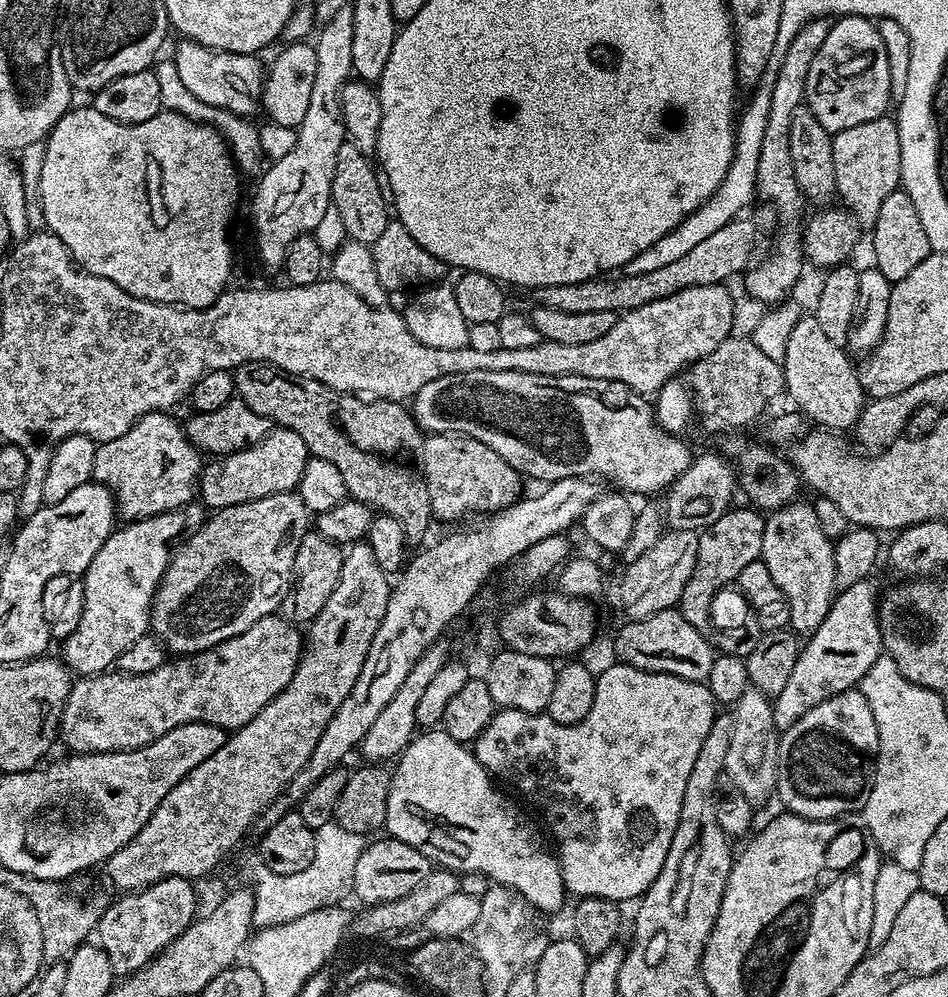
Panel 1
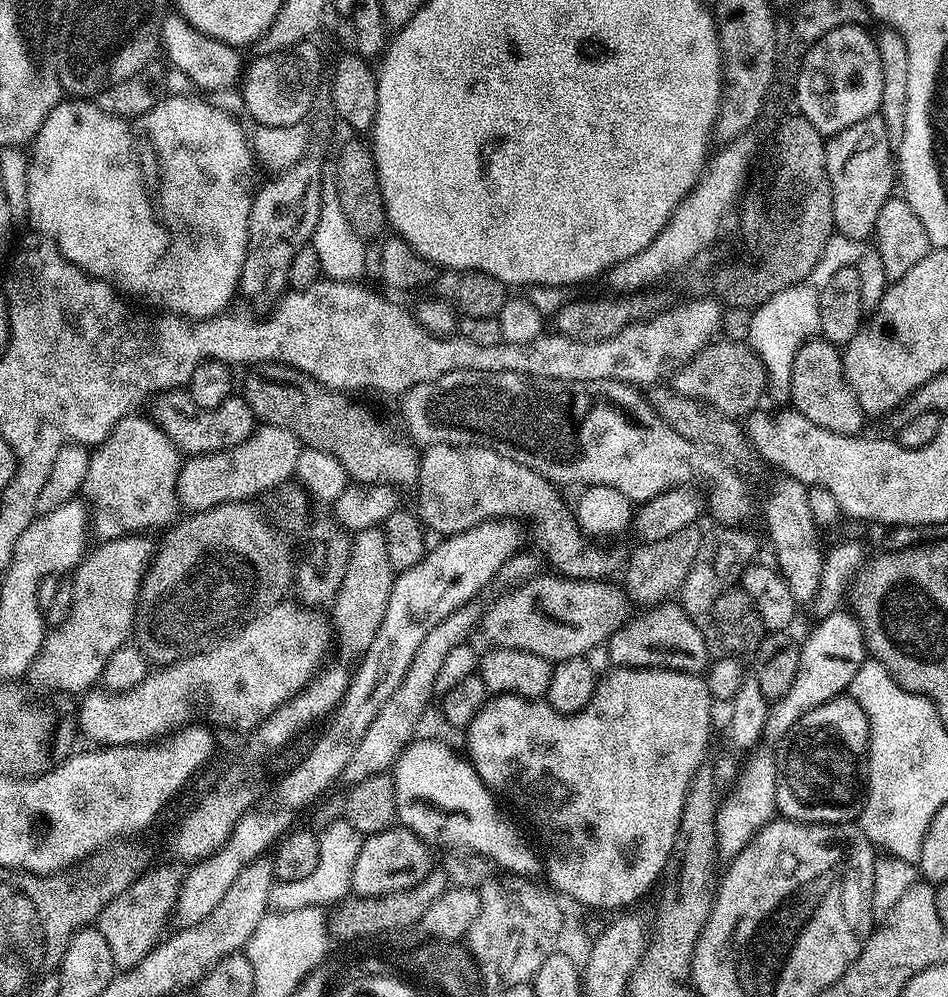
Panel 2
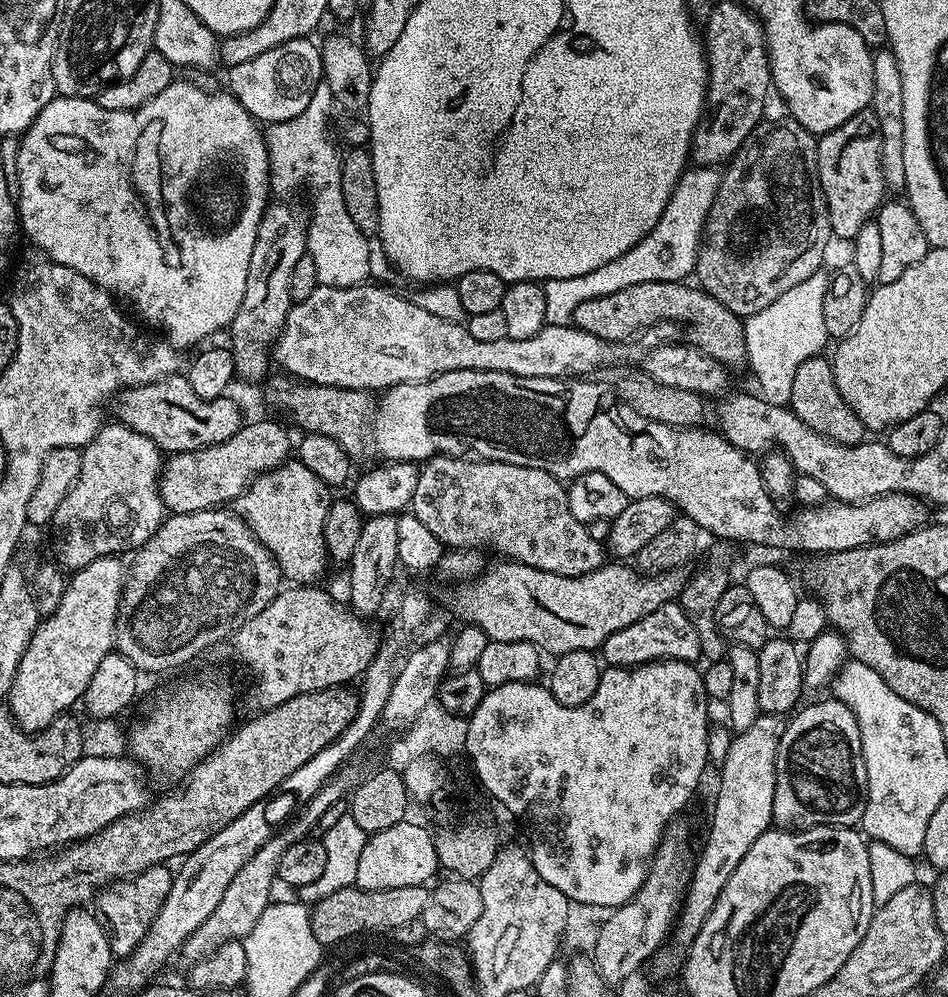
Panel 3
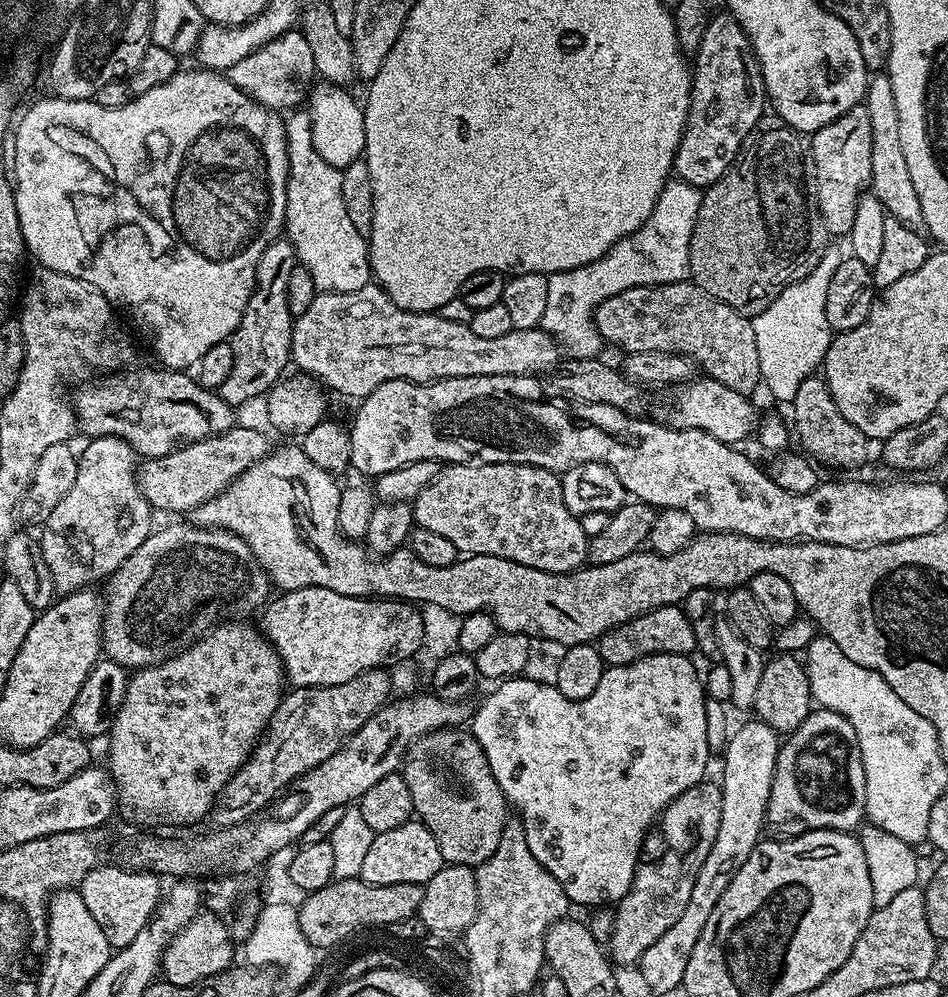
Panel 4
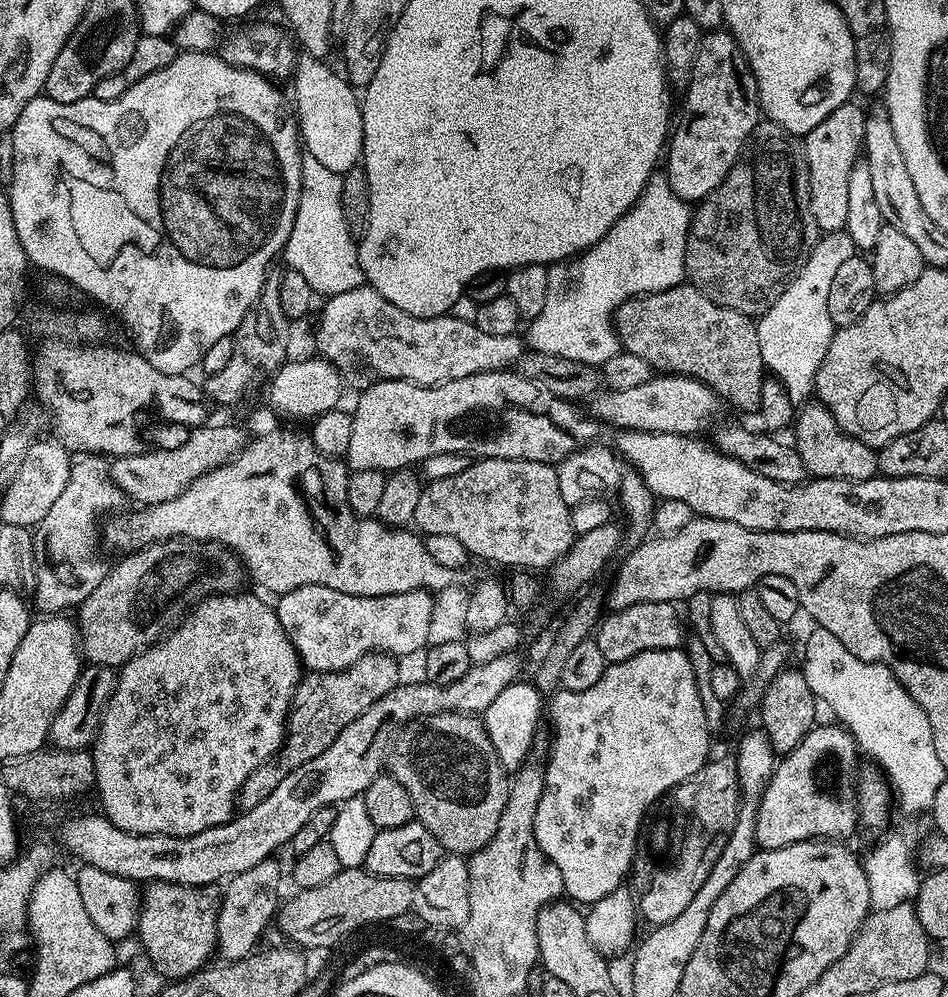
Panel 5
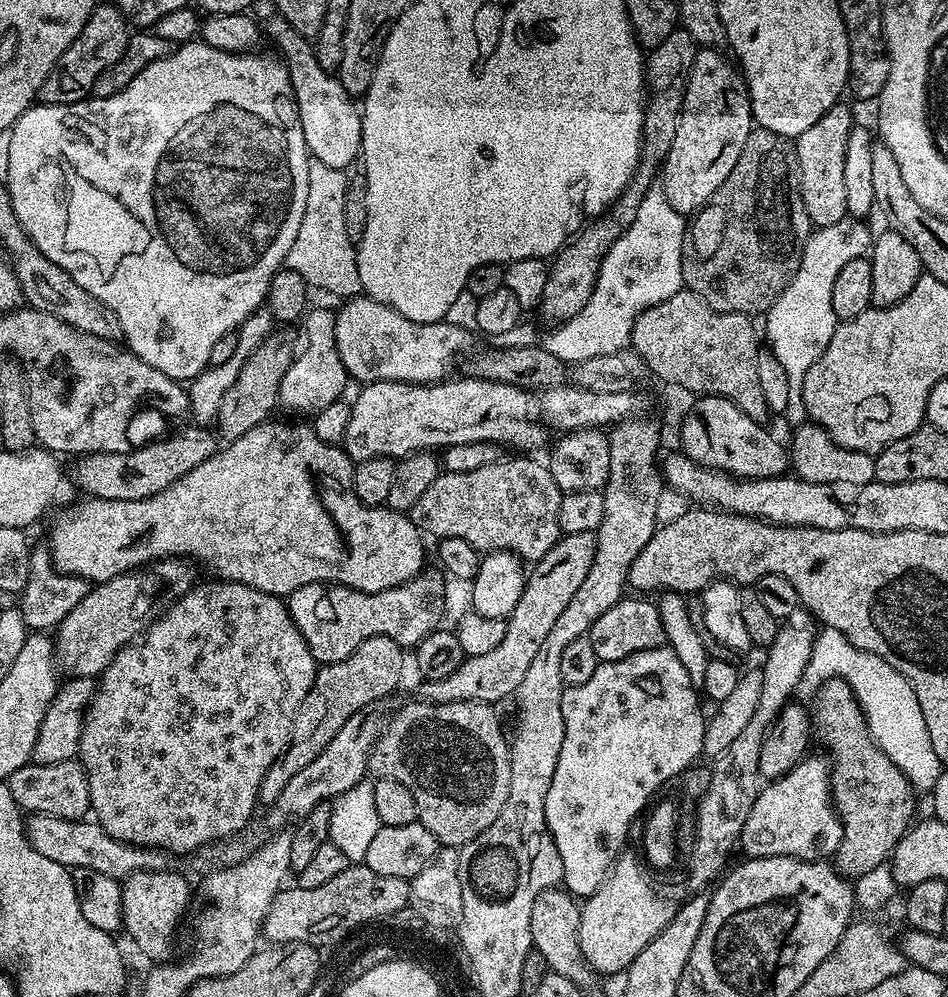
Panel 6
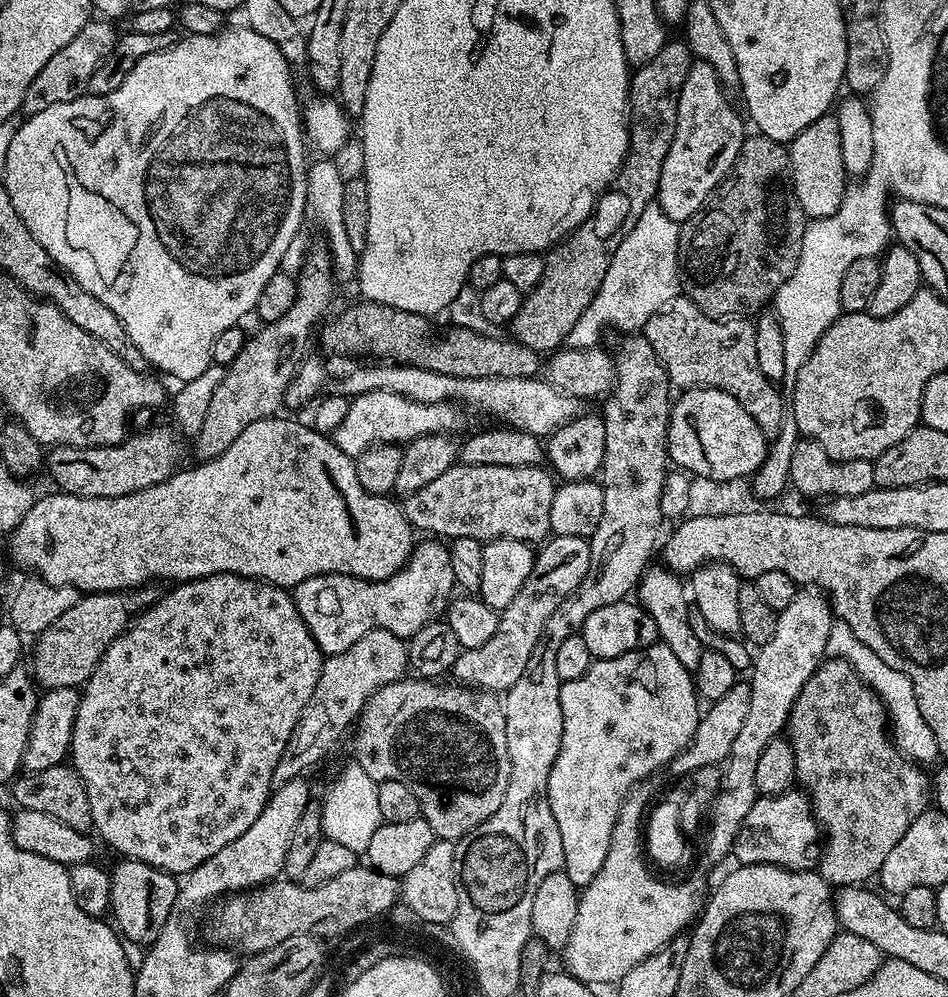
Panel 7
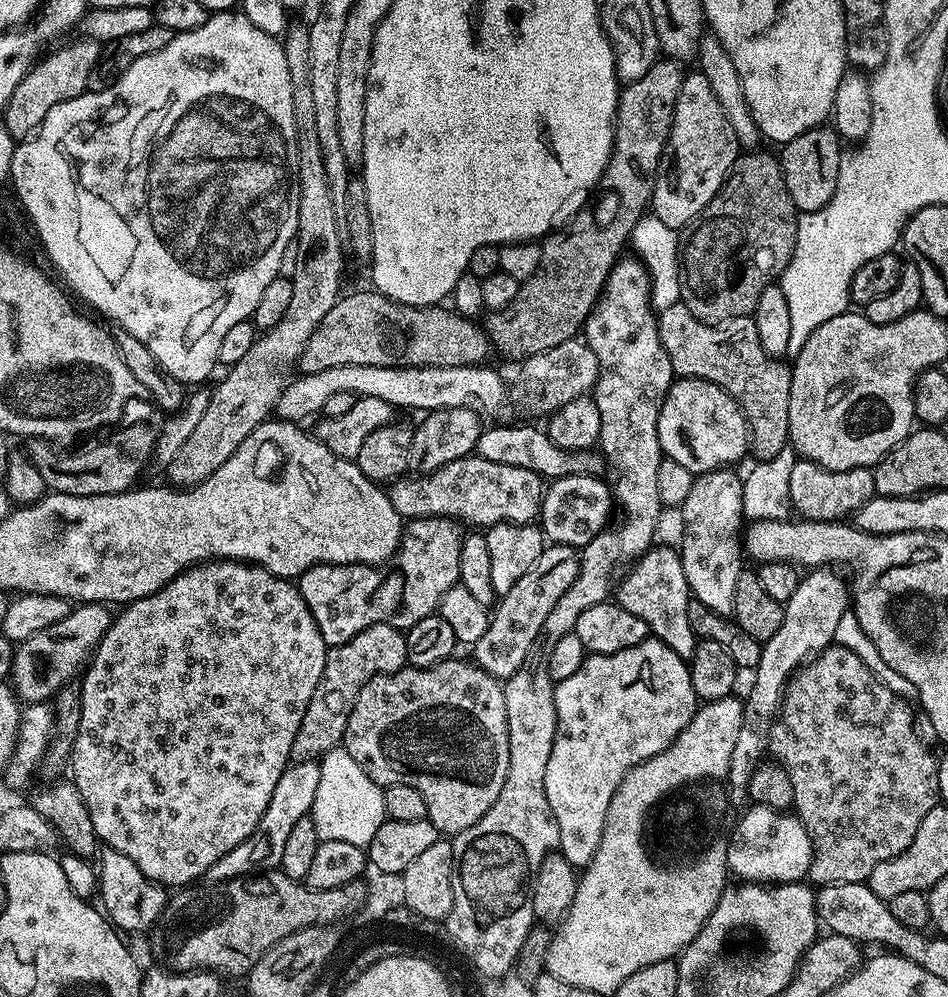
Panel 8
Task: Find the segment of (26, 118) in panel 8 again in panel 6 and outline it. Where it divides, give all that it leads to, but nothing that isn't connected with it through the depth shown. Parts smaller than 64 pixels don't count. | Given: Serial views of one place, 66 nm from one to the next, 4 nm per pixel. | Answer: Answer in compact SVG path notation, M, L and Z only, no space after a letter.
M110 2L97 3L92 9L92 17L86 26L82 26L82 34L70 42L62 58L58 58L54 70L50 70L46 82L42 82L39 103L77 104L79 100L89 99L94 82L98 82L98 74L122 58L122 50L126 50L129 35L130 24L124 13Z

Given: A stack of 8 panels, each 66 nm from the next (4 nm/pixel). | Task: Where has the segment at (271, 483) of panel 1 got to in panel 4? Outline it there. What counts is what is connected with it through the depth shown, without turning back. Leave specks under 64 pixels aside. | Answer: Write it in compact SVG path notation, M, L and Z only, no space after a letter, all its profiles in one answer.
M233 426L217 436L207 436L204 440L196 440L193 444L178 447L165 456L153 456L145 459L138 468L140 489L146 502L157 513L184 512L186 514L202 502L206 502L224 491L226 486L230 486L230 482L234 482L234 478L238 478L254 462L258 462L263 456L268 455L269 451L270 445L268 445L266 433L259 432L256 428Z

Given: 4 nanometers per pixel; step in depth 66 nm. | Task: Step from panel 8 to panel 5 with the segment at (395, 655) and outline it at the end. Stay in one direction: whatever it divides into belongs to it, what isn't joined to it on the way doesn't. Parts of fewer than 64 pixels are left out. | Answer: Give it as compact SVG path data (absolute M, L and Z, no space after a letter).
M367 652L345 672L308 672L296 687L292 708L288 711L284 743L280 745L280 750L275 757L262 766L258 766L258 770L254 770L254 774L250 774L250 778L242 785L238 797L239 807L247 810L258 806L258 802L262 802L262 798L269 796L278 787L278 782L282 782L282 778L286 778L286 774L298 770L298 766L302 766L306 762L310 762L310 758L322 754L322 750L326 750L326 746L330 746L330 742L334 742L334 738L338 738L338 734L342 734L342 730L350 722L354 722L354 718L358 718L358 714L362 714L362 710L370 710L370 706L374 706L374 702L378 702L378 698L382 698L382 694L390 694L390 690L394 690L402 680L400 668L396 664L399 664L397 657L389 656L386 652Z

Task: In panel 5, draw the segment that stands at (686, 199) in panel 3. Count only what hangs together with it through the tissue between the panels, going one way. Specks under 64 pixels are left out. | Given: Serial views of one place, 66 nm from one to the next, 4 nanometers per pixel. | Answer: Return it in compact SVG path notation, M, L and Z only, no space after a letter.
M663 171L653 172L636 200L636 205L598 243L579 253L571 261L573 264L569 272L569 265L564 262L548 268L546 306L542 306L542 314L538 314L538 318L527 321L527 347L534 352L558 354L558 358L570 358L570 362L593 366L603 366L610 358L614 358L621 351L620 339L616 336L612 321L618 309L634 296L661 292L676 284L685 283L686 242L691 227L692 212L689 201L678 198L678 194L672 192Z

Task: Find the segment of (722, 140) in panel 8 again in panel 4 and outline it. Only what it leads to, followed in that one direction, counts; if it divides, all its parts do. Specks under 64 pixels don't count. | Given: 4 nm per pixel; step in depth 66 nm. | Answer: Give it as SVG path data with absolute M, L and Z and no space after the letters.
M731 14L713 15L706 26L706 34L702 34L702 42L694 54L692 73L692 97L688 121L676 151L674 172L681 180L692 184L695 188L707 190L711 184L717 184L726 174L726 170L734 162L746 134L754 130L760 117L766 112L766 93L764 79L760 73L760 63L752 52L752 43L742 30L742 26Z

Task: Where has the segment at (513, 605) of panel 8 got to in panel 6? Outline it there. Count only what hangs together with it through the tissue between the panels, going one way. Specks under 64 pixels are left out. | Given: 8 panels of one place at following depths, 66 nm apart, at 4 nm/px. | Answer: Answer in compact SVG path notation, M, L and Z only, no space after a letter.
M570 532L561 535L557 542L541 560L531 565L524 581L522 598L518 598L518 606L508 616L504 625L502 642L494 646L487 654L469 656L446 678L424 680L421 683L419 699L428 700L431 704L445 704L446 702L462 702L463 700L477 700L483 704L499 705L499 700L511 697L522 686L522 678L526 678L526 670L530 662L541 648L546 634L554 627L554 622L566 610L570 598L574 598L578 586L590 574L590 566L594 562L596 553L595 532Z

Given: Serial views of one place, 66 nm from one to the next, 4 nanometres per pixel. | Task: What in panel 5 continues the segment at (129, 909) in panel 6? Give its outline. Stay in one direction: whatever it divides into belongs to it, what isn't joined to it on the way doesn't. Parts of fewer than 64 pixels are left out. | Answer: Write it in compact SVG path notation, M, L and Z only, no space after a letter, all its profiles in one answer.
M153 880L143 889L140 898L140 916L136 919L135 935L138 937L143 955L165 977L165 981L184 980L209 963L216 952L216 913L217 905L204 897L205 893L186 884L171 884Z

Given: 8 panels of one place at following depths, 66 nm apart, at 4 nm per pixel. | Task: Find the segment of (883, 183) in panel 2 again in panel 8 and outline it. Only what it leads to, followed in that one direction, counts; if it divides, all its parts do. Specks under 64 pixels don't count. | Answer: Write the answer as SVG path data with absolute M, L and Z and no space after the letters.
M821 126L806 130L806 134L798 134L798 138L779 149L778 159L782 166L782 174L786 178L786 190L790 190L790 198L797 213L822 210L826 202L834 198L842 159L840 147L842 141L839 135L831 127Z

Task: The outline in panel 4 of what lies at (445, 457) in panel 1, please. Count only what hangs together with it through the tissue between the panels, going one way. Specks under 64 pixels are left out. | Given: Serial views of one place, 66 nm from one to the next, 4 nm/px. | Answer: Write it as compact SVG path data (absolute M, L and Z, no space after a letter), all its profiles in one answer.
M469 462L466 464L445 463L433 480L417 494L414 501L414 520L419 527L426 530L434 530L434 534L442 534L450 542L454 542L457 553L469 556L493 556L494 558L506 558L510 562L518 562L522 566L534 566L534 570L546 570L557 574L567 574L585 567L589 563L588 546L590 537L582 530L579 519L566 506L562 498L562 486L560 476L545 468L535 468L529 464L481 464Z

